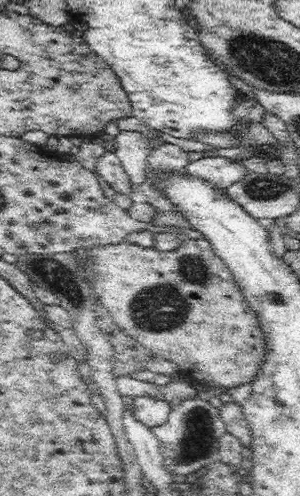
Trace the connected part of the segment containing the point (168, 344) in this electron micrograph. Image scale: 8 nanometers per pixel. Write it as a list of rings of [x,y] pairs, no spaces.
[[[185,237],[181,246],[177,250],[160,251],[153,247],[145,248],[137,244],[131,243],[125,239],[119,244],[99,245],[89,249],[89,260],[83,260],[82,266],[85,267],[85,277],[89,281],[89,285],[93,287],[95,295],[108,311],[113,321],[127,333],[130,337],[141,343],[143,347],[147,347],[151,354],[165,358],[174,364],[177,364],[181,375],[183,375],[189,384],[194,382],[211,383],[212,386],[220,386],[225,389],[231,389],[241,386],[242,384],[252,383],[255,380],[261,364],[263,364],[264,354],[266,351],[266,344],[263,331],[260,329],[259,321],[257,320],[256,312],[247,304],[243,298],[241,291],[235,281],[233,280],[232,272],[228,266],[219,258],[210,246],[207,239],[191,239]]]

